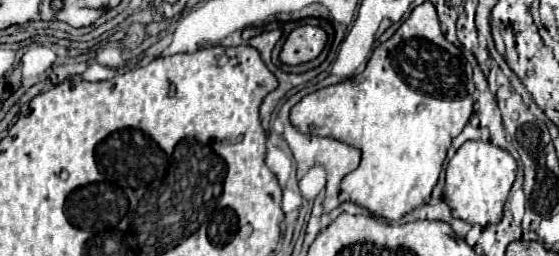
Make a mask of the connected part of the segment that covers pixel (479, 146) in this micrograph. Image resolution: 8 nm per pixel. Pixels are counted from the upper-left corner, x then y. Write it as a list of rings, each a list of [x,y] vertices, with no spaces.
[[[467,141],[451,157],[445,173],[445,201],[449,203],[455,217],[481,227],[501,221],[503,205],[517,173],[517,163],[505,149],[493,147],[489,141]]]

